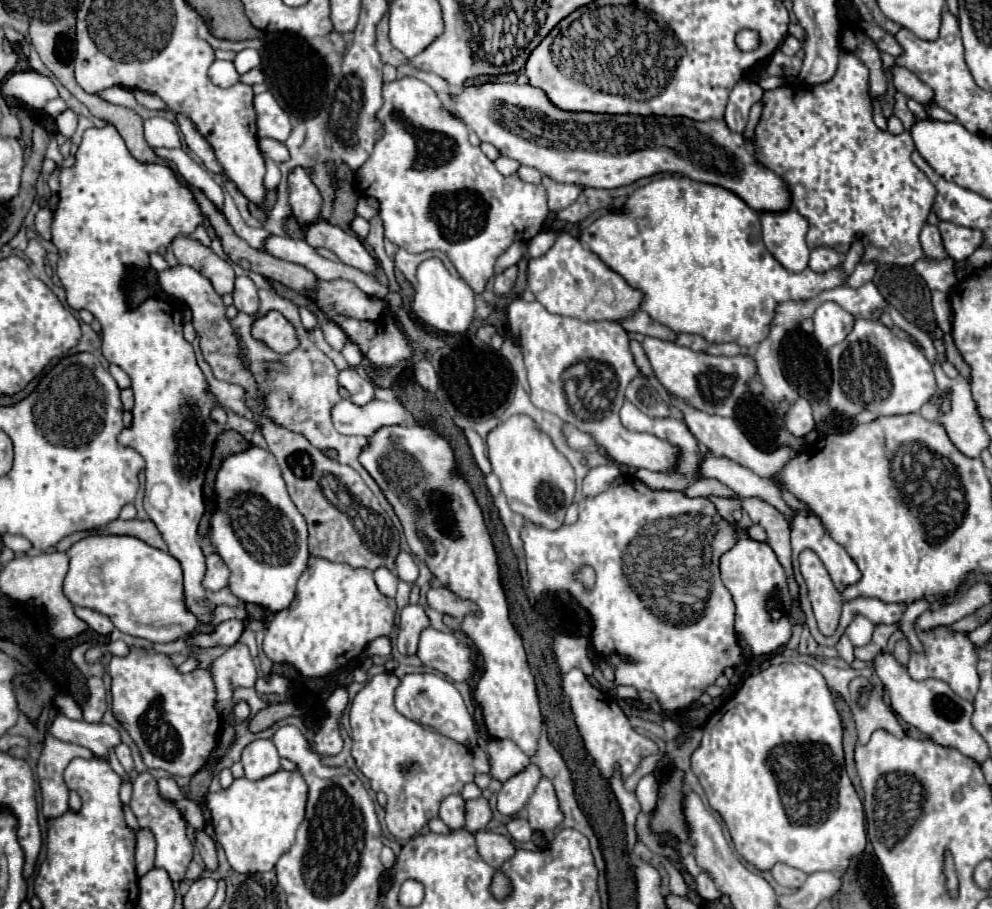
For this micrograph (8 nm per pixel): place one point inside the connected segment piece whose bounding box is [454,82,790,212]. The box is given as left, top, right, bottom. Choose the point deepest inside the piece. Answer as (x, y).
(598, 150)

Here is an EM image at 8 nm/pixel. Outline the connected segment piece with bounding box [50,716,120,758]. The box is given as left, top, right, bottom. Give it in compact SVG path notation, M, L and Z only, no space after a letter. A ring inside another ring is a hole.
M58 716L52 722L50 734L58 740L90 748L98 758L108 758L108 752L120 744L120 732L116 728L102 722L88 724L82 720L70 720L66 716Z

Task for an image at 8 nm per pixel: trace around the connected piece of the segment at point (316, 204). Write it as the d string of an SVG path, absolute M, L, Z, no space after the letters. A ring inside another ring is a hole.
M296 168L290 176L290 196L288 196L288 204L294 212L294 218L298 222L316 222L318 220L318 212L320 212L320 204L322 204L322 196L316 190L316 186L310 180L308 170Z

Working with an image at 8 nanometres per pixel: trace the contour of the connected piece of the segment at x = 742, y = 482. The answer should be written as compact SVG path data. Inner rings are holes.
M710 450L702 452L702 460L698 464L698 474L702 478L716 478L728 488L732 488L738 496L742 498L760 498L768 504L772 504L784 518L786 522L792 522L794 510L784 502L782 490L770 480L754 474L752 470L732 462L730 458L724 456L714 456Z

